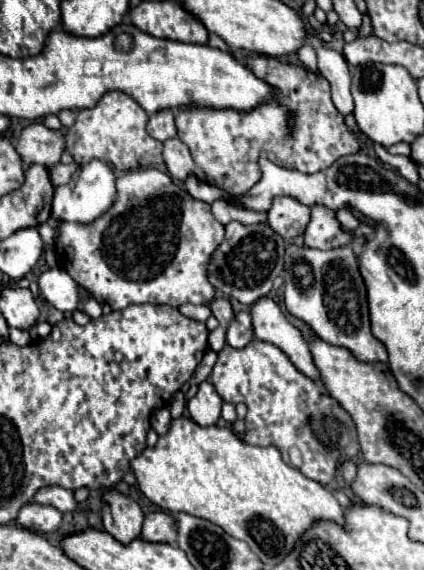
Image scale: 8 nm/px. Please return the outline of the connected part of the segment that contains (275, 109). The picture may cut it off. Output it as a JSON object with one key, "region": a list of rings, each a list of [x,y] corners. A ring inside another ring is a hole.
{"region":[[[263,55],[249,57],[247,63],[257,77],[277,87],[275,99],[245,115],[229,109],[179,109],[175,113],[177,137],[189,147],[193,161],[205,173],[209,185],[219,187],[225,195],[243,197],[261,179],[257,165],[261,155],[275,165],[313,175],[327,169],[335,159],[361,149],[355,133],[347,129],[345,117],[335,109],[329,81],[321,73]]]}

